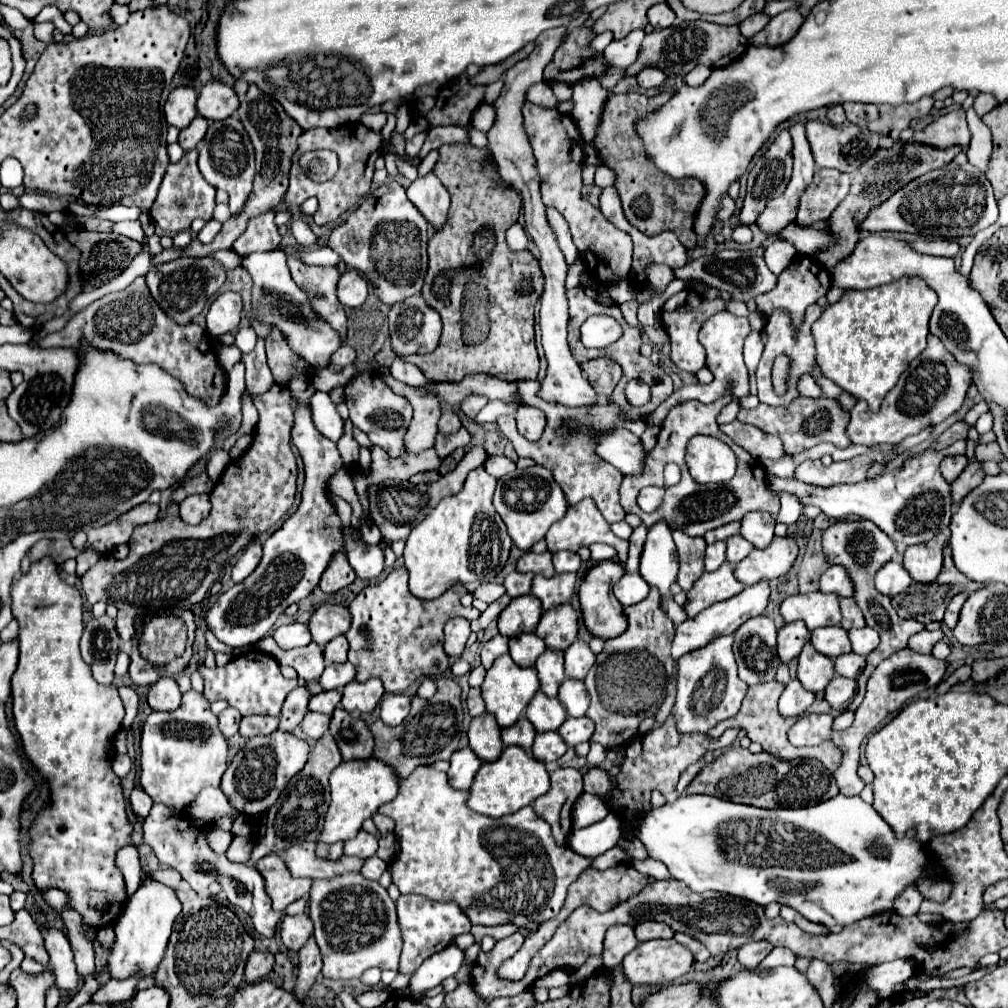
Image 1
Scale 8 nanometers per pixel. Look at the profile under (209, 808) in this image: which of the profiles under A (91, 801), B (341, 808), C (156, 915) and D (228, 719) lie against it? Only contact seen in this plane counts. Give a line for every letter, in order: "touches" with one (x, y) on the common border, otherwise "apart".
A: apart
B: apart
C: apart
D: apart

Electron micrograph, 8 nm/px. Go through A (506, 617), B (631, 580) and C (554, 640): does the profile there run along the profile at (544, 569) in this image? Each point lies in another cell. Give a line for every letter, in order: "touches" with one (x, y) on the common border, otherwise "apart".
A: apart
B: apart
C: apart

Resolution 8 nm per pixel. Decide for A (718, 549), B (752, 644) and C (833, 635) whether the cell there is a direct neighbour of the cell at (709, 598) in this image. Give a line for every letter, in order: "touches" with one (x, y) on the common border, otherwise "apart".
A: touches (717, 569)
B: apart
C: apart

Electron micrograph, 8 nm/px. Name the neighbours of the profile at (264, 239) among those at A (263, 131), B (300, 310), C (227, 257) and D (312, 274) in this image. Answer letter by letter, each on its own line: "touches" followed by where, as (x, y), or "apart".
A: touches (247, 225)
B: touches (259, 251)
C: touches (236, 252)
D: apart

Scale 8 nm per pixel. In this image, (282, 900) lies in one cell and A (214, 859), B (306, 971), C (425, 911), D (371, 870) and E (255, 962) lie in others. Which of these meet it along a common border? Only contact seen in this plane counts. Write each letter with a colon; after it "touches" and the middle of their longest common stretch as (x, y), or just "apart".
A: touches (267, 891)
B: apart
C: apart
D: apart
E: apart

